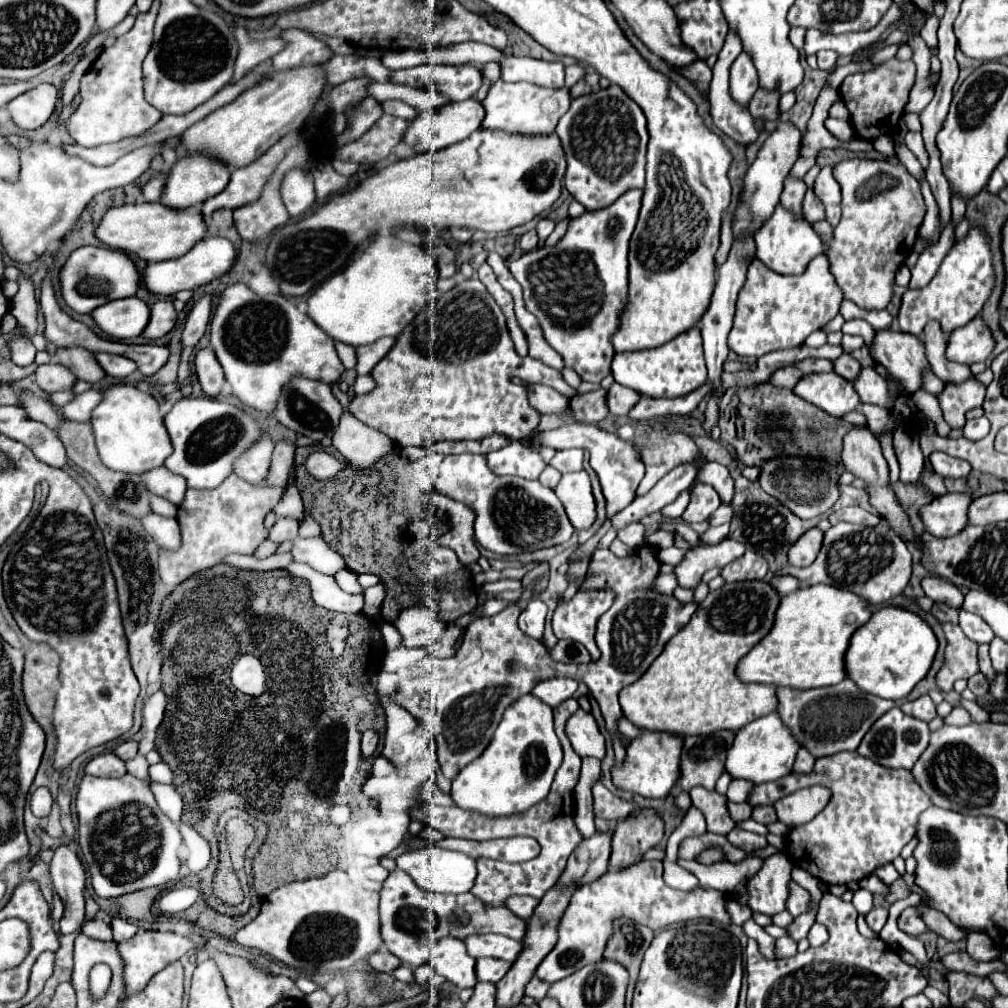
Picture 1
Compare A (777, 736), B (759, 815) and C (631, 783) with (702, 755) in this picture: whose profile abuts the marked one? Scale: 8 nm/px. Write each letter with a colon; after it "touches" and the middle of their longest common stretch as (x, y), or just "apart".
A: touches (728, 751)
B: apart
C: touches (679, 763)

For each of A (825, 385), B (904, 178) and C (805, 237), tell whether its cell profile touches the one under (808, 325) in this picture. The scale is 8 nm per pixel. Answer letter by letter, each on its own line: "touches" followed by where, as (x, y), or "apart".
A: apart
B: touches (833, 276)
C: touches (783, 274)

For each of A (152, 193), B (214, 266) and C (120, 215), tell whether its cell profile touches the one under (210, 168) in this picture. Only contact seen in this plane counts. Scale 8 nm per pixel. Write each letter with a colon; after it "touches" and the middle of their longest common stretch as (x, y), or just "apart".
A: touches (164, 188)
B: apart
C: touches (177, 208)

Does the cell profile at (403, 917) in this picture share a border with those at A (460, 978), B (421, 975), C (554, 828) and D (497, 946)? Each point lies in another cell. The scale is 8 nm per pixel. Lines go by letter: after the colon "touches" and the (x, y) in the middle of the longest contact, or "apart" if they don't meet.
A: touches (439, 941)
B: touches (421, 964)
C: touches (484, 901)
D: touches (496, 934)

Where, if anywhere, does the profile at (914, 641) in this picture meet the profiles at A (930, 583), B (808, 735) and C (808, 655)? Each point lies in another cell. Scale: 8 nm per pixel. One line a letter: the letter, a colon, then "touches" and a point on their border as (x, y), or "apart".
A: apart
B: touches (871, 692)
C: touches (849, 644)

